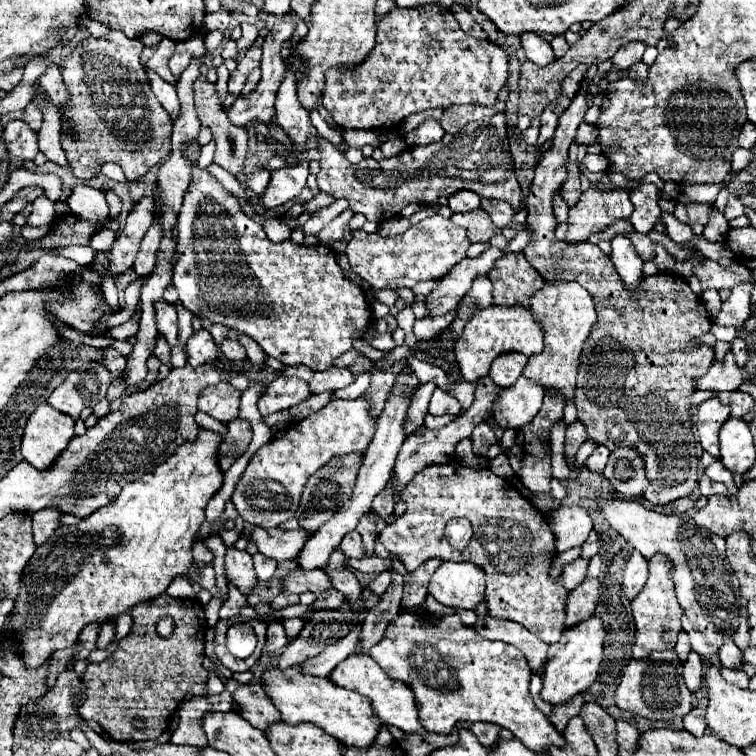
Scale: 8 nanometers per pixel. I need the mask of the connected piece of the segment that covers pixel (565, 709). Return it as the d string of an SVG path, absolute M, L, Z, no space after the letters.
M576 696L576 700L572 700L572 704L562 704L562 706L554 706L552 714L548 716L550 722L558 728L558 732L562 732L568 726L568 720L580 714L580 708L586 704L584 696Z

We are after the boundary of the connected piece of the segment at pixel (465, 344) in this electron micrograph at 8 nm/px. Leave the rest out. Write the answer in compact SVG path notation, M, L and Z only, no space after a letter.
M488 306L480 312L476 312L464 326L460 340L456 342L454 356L460 364L462 378L466 382L476 382L490 374L490 364L500 354L508 352L520 352L524 356L540 354L544 348L540 326L536 324L534 316L526 308L500 308L500 306Z

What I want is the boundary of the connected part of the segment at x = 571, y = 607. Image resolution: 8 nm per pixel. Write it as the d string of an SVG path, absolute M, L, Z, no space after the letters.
M584 580L576 590L568 594L566 600L566 628L572 628L584 620L588 620L594 614L596 602L598 602L598 580Z

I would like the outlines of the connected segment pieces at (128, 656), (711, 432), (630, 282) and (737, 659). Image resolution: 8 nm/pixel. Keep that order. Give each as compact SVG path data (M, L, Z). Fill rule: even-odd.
M165 592L153 601L132 608L131 615L134 632L126 636L126 648L118 646L104 662L88 664L84 674L88 698L80 706L82 718L96 720L116 742L160 738L172 712L182 702L182 696L194 684L208 680L208 672L202 668L206 622L202 604L198 600L174 598ZM158 614L172 614L176 618L176 630L170 638L160 638L156 634ZM134 718L142 718L146 722L146 730L134 730Z
M710 398L698 406L696 412L696 432L700 438L700 444L706 452L710 452L714 458L720 456L718 448L718 432L722 424L730 418L730 408L724 406L718 398Z
M616 236L612 240L612 256L610 258L612 258L616 272L620 274L626 290L634 292L644 278L644 274L642 274L644 260L632 248L632 242L626 236Z
M724 636L724 648L720 648L720 662L730 670L740 670L744 664L742 650L732 642L730 636Z

